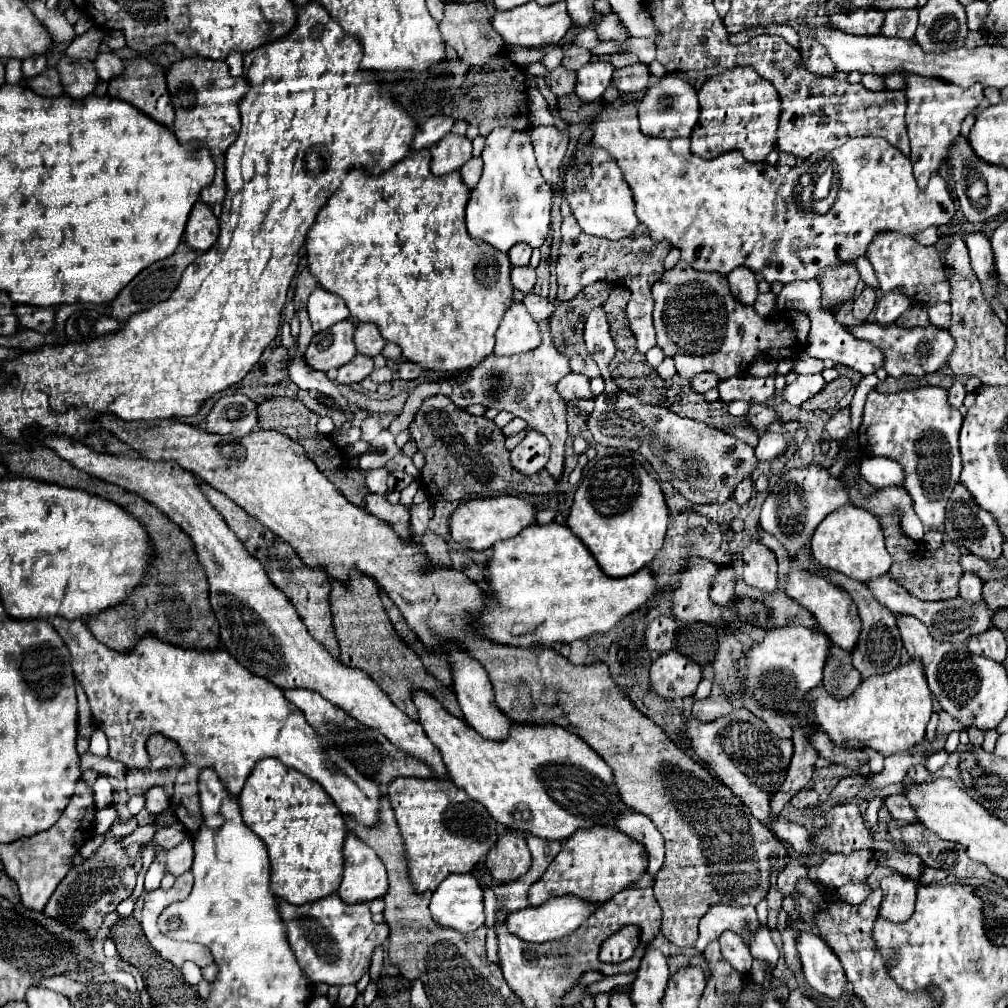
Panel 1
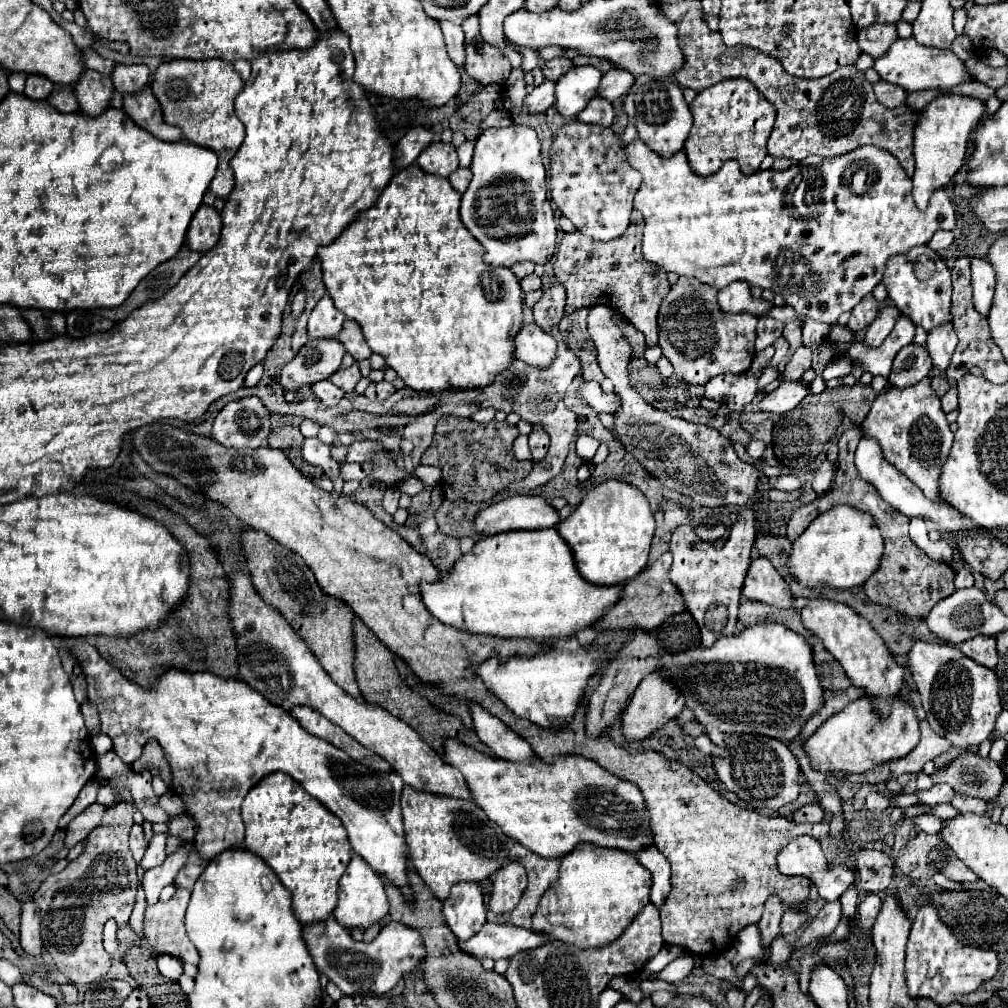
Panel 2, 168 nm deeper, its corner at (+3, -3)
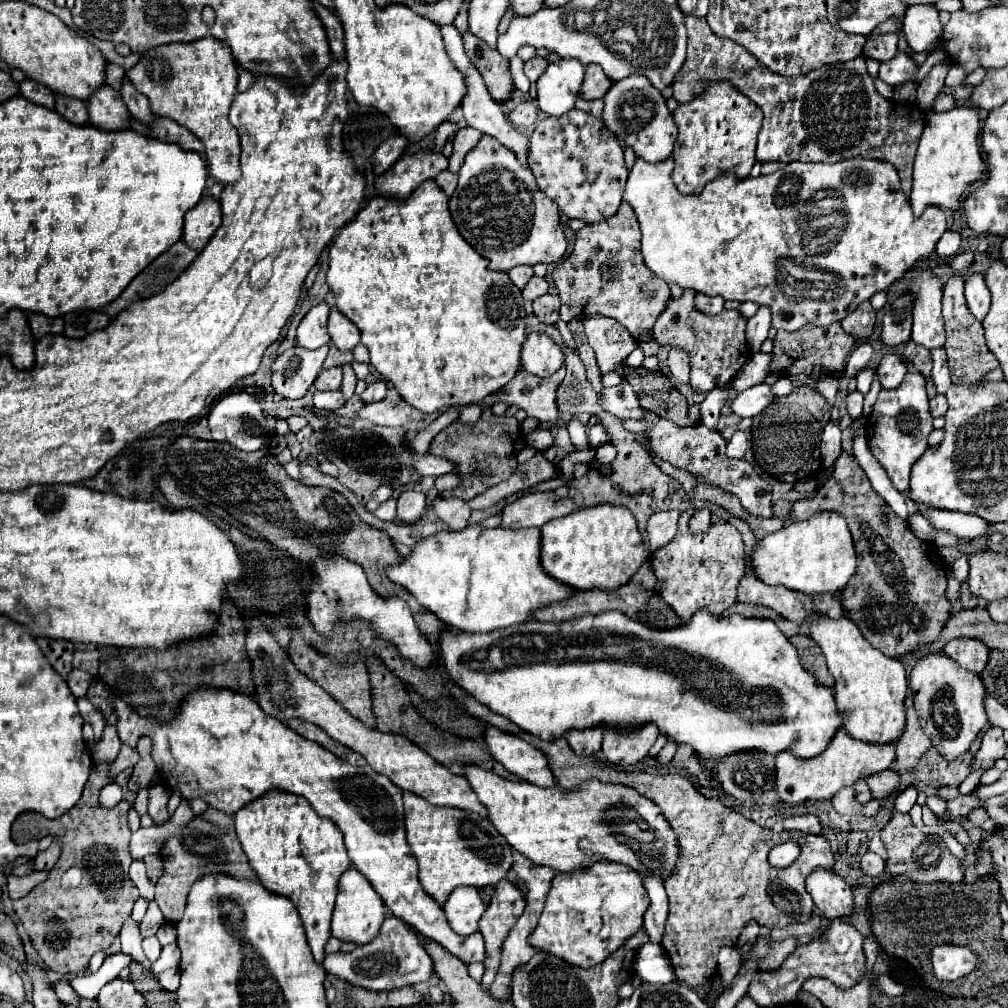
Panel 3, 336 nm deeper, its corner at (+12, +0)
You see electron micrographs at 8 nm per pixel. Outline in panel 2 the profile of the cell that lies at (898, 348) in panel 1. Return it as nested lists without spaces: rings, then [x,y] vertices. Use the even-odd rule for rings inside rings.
[[[909,343],[897,353],[891,375],[889,375],[889,383],[895,387],[915,385],[921,379],[925,379],[931,369],[933,369],[933,361],[927,347]]]

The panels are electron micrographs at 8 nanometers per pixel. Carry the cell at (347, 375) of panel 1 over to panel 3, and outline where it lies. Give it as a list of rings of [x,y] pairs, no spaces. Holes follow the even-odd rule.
[[[330,368],[330,370],[322,370],[320,376],[314,382],[314,388],[324,392],[324,390],[338,390],[342,382],[342,370],[340,368]]]

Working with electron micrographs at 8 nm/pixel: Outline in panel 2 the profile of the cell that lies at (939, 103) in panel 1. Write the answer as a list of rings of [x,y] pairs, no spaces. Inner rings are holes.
[[[943,93],[935,97],[919,113],[919,121],[913,133],[913,153],[915,153],[913,199],[921,211],[927,207],[931,191],[937,187],[945,187],[963,165],[969,133],[977,127],[983,113],[985,113],[985,103],[981,99],[969,95],[957,95],[957,93]]]

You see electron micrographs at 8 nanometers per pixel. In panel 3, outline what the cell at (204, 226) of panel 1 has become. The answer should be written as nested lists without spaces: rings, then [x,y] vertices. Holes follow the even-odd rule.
[[[204,196],[190,212],[186,212],[182,240],[194,250],[202,250],[210,242],[214,232],[220,228],[220,224],[220,202],[212,196]]]

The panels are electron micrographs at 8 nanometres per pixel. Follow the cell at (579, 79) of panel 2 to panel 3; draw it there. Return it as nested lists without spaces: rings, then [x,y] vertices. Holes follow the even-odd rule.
[[[558,60],[548,64],[538,78],[538,106],[550,116],[562,116],[574,108],[578,88],[584,80],[584,66],[578,60]]]

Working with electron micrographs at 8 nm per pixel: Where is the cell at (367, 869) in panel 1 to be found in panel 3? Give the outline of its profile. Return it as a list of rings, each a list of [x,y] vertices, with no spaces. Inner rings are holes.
[[[348,868],[348,872],[344,872],[340,880],[340,890],[332,916],[332,936],[342,942],[354,942],[356,946],[368,944],[376,938],[386,914],[388,910],[382,898],[370,886],[370,882],[360,872],[356,872],[356,868]]]

